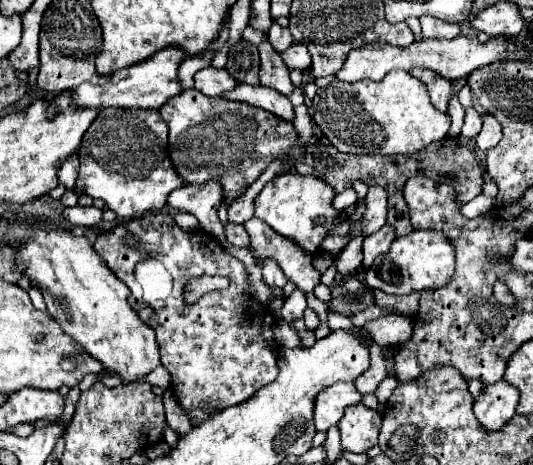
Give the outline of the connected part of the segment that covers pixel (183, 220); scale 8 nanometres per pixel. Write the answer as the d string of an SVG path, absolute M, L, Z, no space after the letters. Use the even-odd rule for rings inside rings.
M178 212L178 214L174 214L174 220L176 220L176 224L178 224L182 230L186 230L186 232L194 232L194 230L200 228L196 216L186 214L186 212Z

